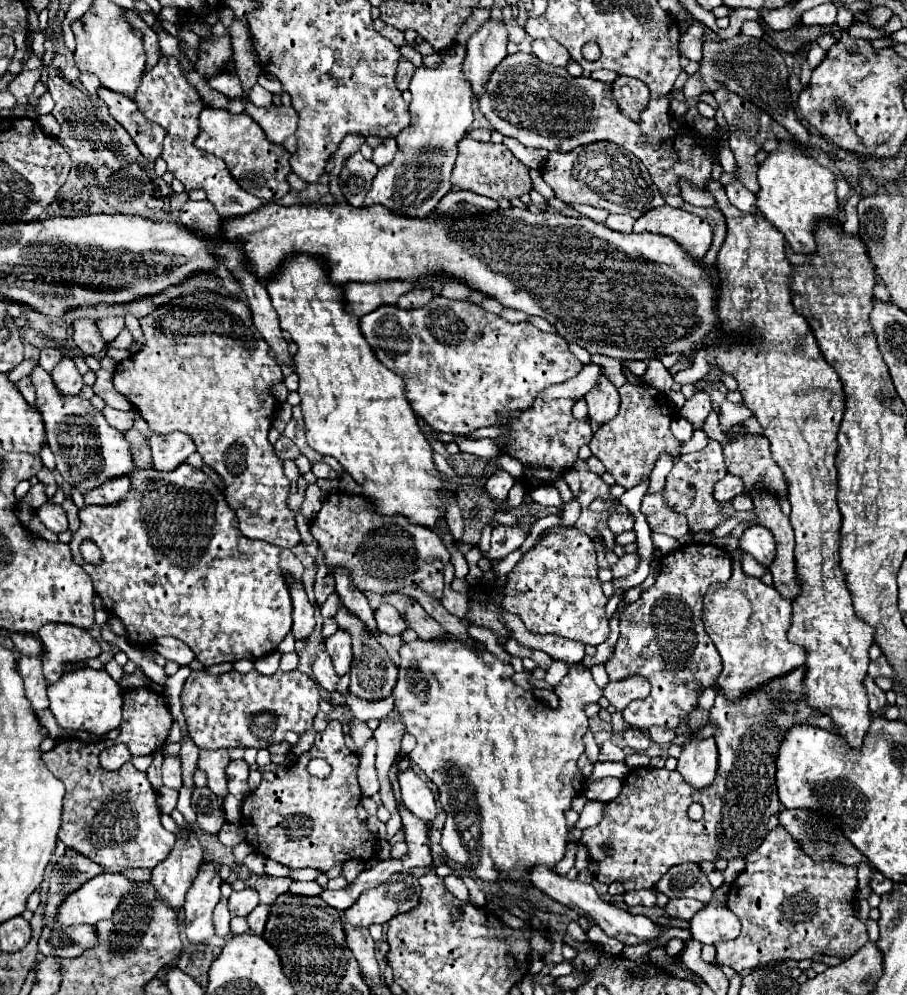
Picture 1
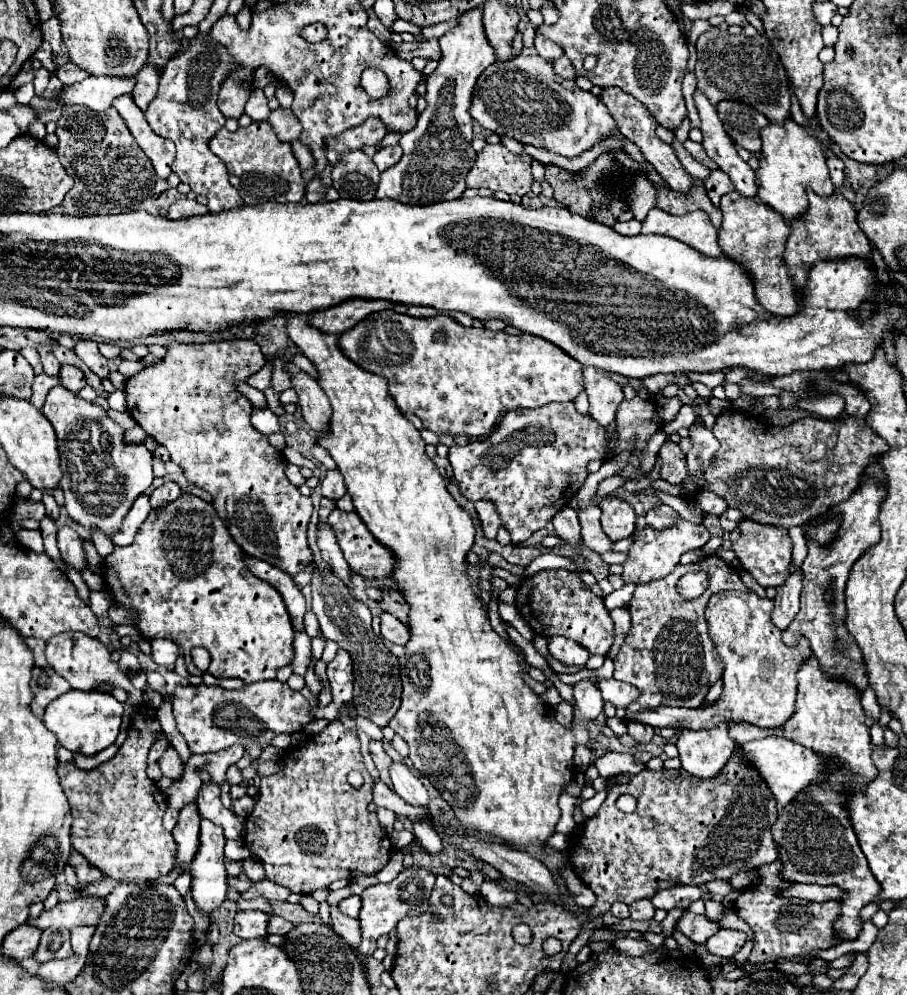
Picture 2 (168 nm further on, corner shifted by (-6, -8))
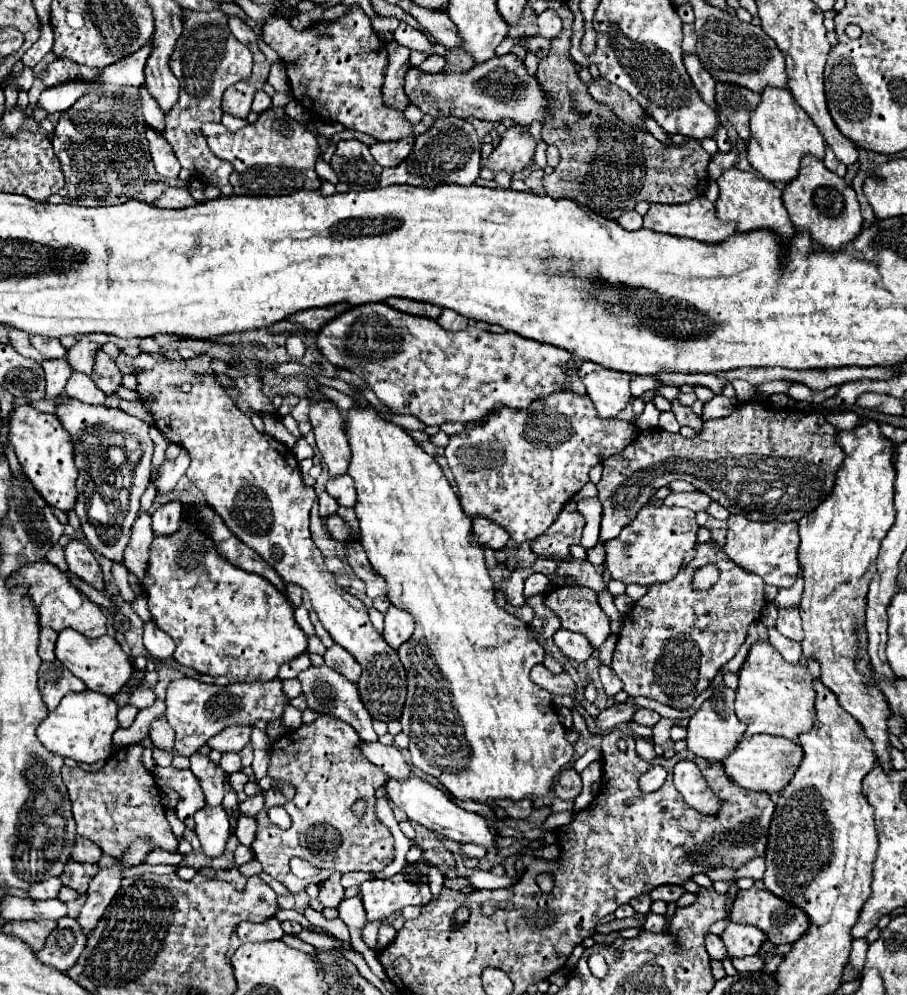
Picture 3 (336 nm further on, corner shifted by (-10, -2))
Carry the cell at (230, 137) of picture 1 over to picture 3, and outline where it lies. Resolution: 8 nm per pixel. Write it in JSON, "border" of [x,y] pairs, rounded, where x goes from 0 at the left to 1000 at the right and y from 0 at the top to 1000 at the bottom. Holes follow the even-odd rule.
{"border":[[[294,110],[281,124],[259,134],[239,124],[226,124],[222,132],[230,150],[257,166],[252,182],[259,196],[319,196],[330,190],[350,192],[354,188],[354,180],[347,174],[347,162],[354,156],[352,144],[336,126],[319,120],[312,110]]]}

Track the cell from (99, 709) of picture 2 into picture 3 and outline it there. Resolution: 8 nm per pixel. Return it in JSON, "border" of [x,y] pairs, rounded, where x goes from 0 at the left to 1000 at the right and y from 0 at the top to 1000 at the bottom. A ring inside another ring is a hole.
{"border":[[[98,692],[89,696],[74,696],[65,711],[52,719],[52,723],[43,729],[41,741],[43,745],[58,757],[67,761],[78,761],[92,767],[105,767],[109,763],[120,763],[122,759],[122,739],[129,729],[129,707],[125,701],[114,696],[103,696]]]}

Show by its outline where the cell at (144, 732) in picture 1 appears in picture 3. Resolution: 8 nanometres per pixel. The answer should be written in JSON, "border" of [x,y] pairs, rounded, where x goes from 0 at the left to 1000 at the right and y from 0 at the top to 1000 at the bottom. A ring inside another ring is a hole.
{"border":[[[153,747],[136,751],[127,755],[118,763],[116,771],[107,777],[96,777],[87,771],[67,773],[69,787],[80,807],[85,837],[107,847],[116,859],[127,863],[131,863],[140,855],[140,849],[144,849],[149,843],[158,843],[169,853],[195,857],[197,843],[191,839],[182,823],[182,811],[178,807],[178,795],[171,787],[171,781],[155,765],[158,755],[160,751]]]}

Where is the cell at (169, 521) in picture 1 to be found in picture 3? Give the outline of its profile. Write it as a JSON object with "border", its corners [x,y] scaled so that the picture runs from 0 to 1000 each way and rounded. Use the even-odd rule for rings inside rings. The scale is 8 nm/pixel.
{"border":[[[211,520],[200,524],[193,538],[169,540],[155,592],[160,594],[169,624],[195,646],[191,658],[193,664],[204,670],[213,670],[219,676],[228,676],[233,680],[246,678],[252,684],[299,684],[305,680],[312,666],[325,662],[338,652],[338,638],[327,628],[316,600],[294,586],[294,582],[250,566],[250,562],[237,554],[237,546],[219,534],[219,526]]]}

